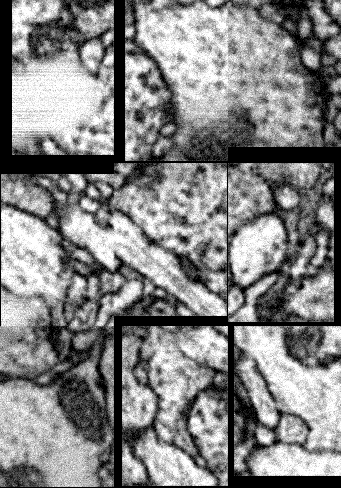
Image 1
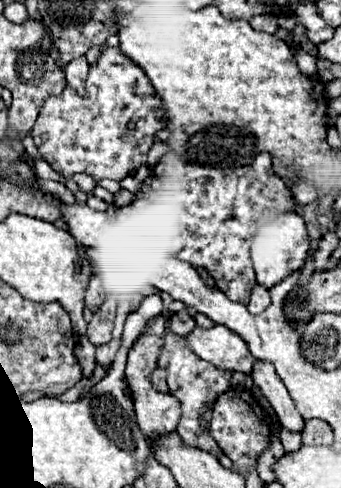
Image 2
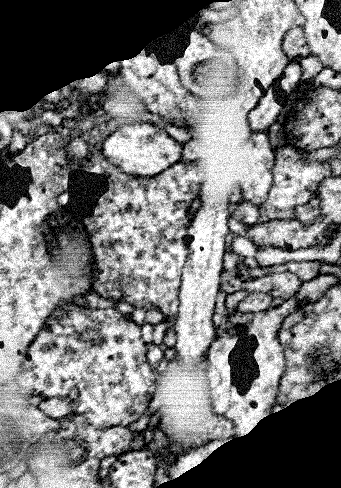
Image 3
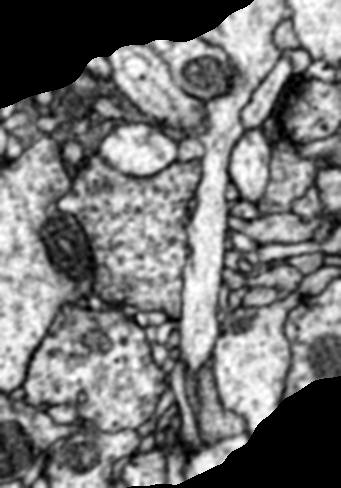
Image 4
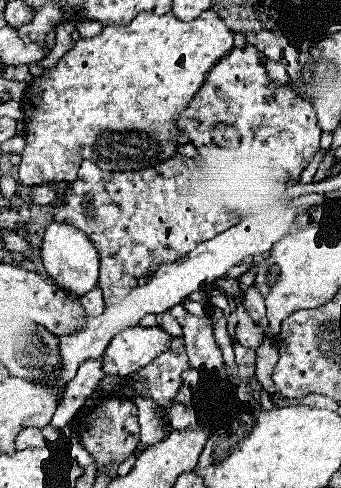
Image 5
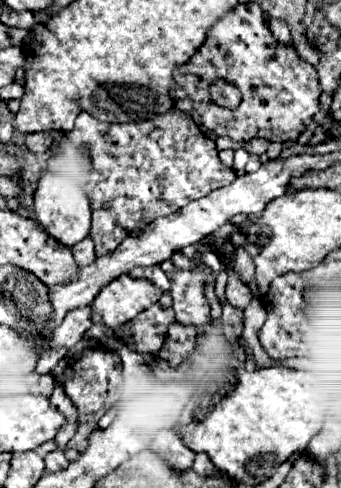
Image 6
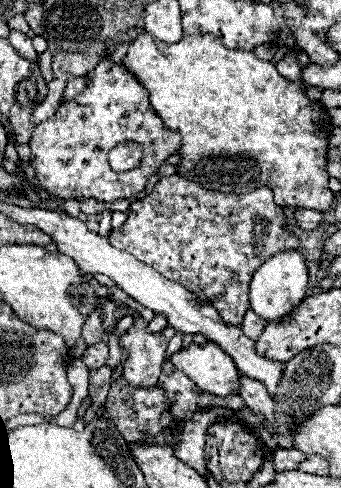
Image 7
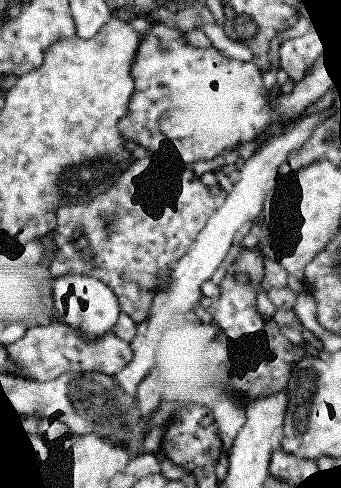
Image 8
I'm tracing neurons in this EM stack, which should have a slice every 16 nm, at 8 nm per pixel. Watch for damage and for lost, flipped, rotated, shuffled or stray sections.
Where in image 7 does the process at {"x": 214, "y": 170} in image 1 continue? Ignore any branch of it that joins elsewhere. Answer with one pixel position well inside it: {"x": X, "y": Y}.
{"x": 211, "y": 243}

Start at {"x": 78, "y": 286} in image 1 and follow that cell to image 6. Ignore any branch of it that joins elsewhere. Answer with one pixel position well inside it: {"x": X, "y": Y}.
{"x": 243, "y": 268}

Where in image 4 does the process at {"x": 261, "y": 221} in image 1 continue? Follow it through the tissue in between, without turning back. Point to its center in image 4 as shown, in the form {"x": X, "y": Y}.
{"x": 138, "y": 148}

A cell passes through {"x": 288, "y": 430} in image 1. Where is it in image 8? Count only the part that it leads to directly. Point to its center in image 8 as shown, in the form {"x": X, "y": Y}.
{"x": 120, "y": 483}

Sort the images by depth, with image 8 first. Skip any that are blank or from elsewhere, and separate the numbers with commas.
8, 7, 6, 5, 4, 3, 2, 1

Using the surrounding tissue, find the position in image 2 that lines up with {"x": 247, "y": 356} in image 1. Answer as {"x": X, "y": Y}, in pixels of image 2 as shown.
{"x": 265, "y": 364}

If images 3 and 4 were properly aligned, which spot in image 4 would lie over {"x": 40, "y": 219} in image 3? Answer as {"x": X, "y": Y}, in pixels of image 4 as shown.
{"x": 39, "y": 225}

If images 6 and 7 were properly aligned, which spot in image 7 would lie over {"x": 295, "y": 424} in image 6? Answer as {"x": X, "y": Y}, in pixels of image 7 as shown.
{"x": 28, "y": 479}

